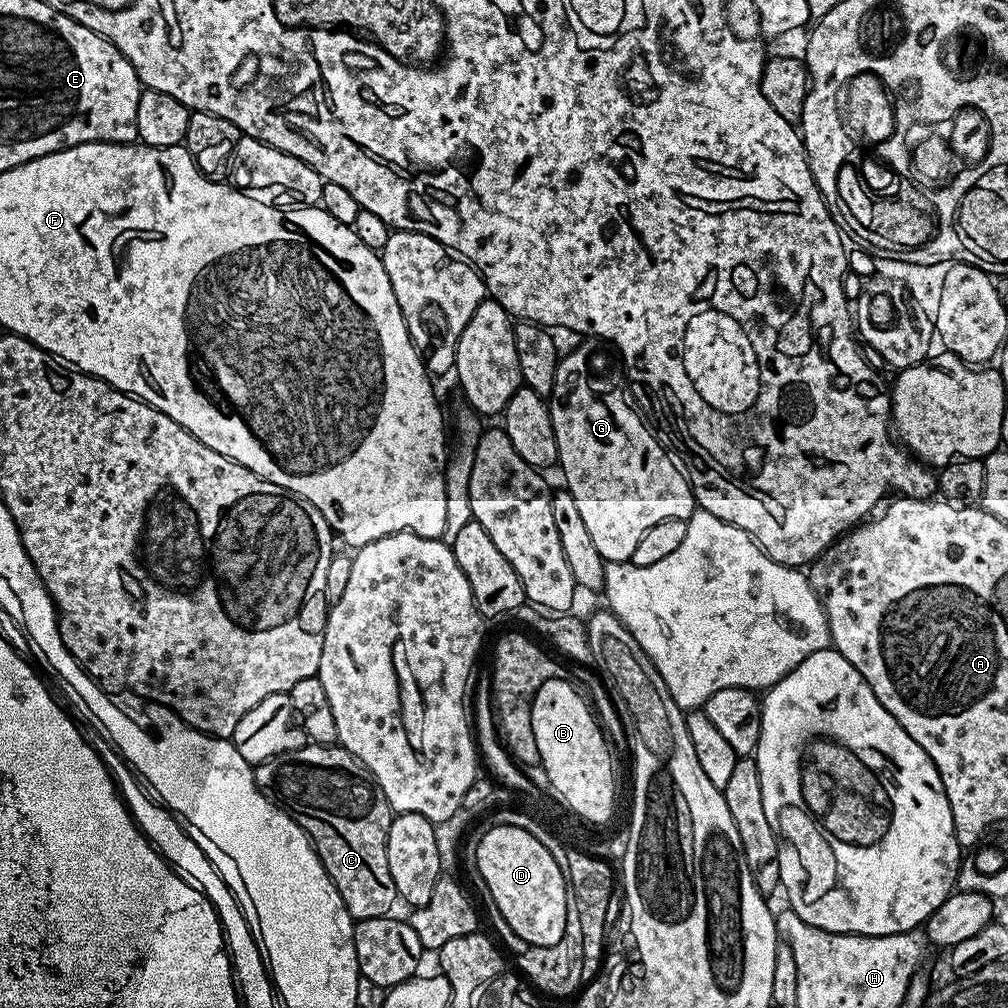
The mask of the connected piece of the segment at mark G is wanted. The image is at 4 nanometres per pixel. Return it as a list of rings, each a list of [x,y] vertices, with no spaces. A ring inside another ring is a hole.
[[[588,344],[573,352],[565,351],[556,371],[548,409],[560,451],[558,468],[564,471],[564,480],[568,483],[565,484],[566,491],[578,505],[578,514],[582,514],[582,522],[600,557],[605,562],[622,564],[631,561],[634,550],[652,527],[667,520],[686,522],[697,511],[698,505],[687,475],[666,451],[665,445],[656,439],[655,431],[645,423],[641,413],[630,403],[626,395],[625,373],[621,365],[613,360]]]

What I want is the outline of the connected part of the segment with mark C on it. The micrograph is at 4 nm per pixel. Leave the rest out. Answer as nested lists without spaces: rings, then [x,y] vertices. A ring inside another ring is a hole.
[[[309,742],[303,748],[255,765],[254,771],[257,790],[294,822],[298,822],[312,841],[326,874],[330,874],[330,882],[338,886],[342,907],[350,910],[353,921],[389,915],[392,907],[398,904],[394,878],[390,878],[390,862],[386,862],[386,842],[394,813],[364,765],[336,744]]]

